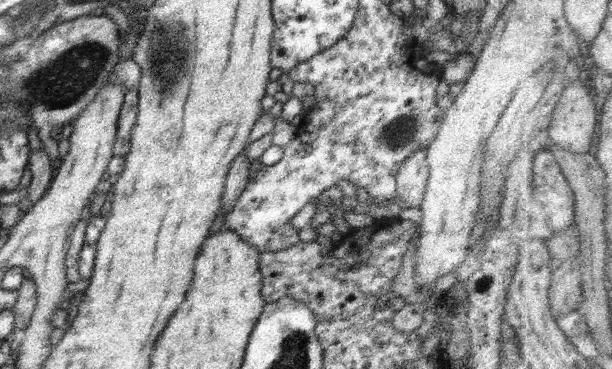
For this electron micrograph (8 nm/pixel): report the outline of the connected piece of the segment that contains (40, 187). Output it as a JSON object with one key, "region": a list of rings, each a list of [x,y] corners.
{"region":[[[42,143],[40,149],[36,149],[36,152],[29,156],[29,164],[32,171],[32,179],[27,190],[27,196],[29,202],[33,205],[48,190],[55,171],[54,164],[52,165],[52,161],[50,161],[48,153],[44,151]]]}

